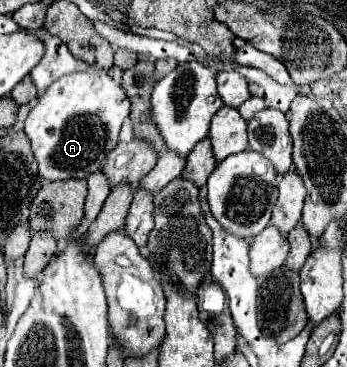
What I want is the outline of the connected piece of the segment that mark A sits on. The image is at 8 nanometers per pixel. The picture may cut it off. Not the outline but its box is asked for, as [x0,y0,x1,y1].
[24,71,128,181]

